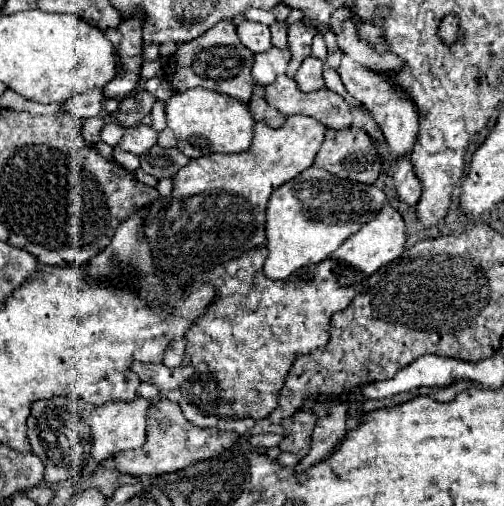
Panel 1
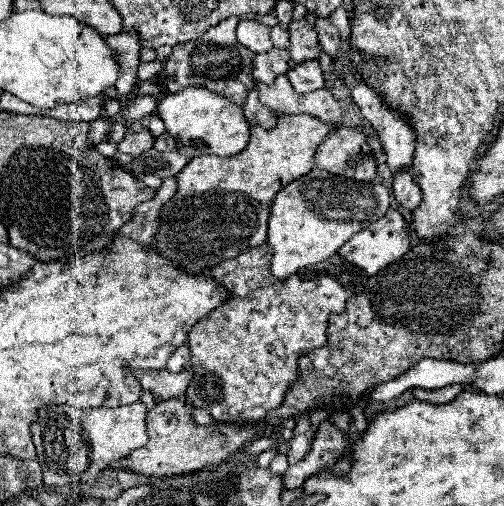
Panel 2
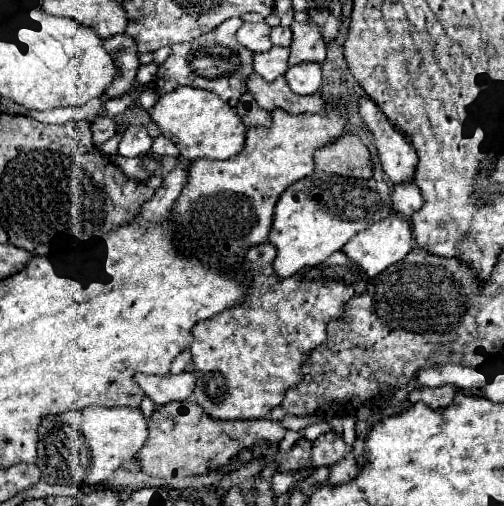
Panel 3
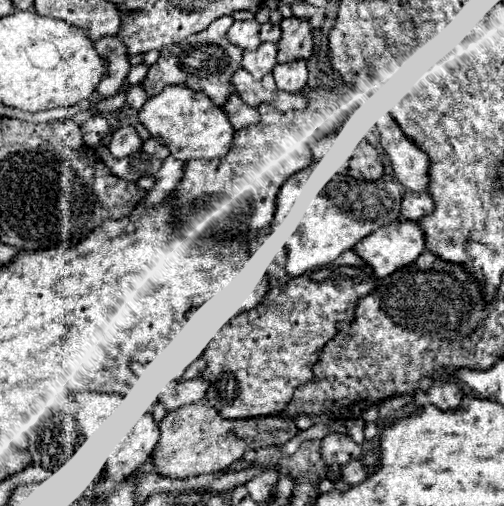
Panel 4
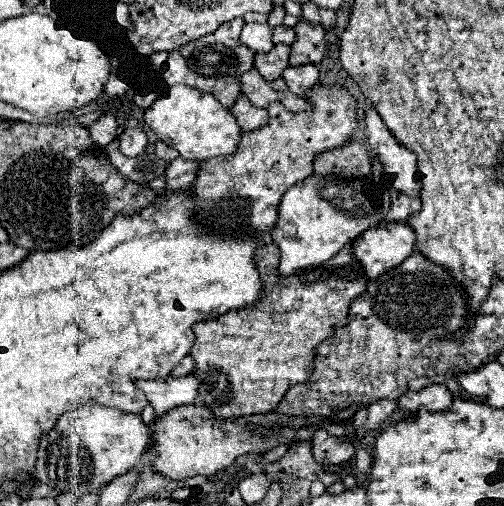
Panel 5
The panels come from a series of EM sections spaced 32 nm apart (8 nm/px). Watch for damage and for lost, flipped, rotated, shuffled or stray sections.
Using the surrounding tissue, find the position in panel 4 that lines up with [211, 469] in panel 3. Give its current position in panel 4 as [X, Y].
[218, 467]

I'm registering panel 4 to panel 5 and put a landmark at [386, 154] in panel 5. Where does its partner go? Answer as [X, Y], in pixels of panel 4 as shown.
[397, 156]

